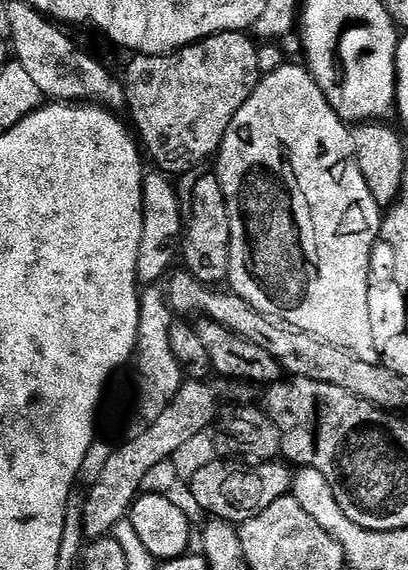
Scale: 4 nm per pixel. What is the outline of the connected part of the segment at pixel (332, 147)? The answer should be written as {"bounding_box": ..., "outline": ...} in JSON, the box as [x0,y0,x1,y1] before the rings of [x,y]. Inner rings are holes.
{"bounding_box":[215,62,383,364],"outline":[[[285,62],[274,73],[262,75],[257,89],[243,102],[239,114],[231,122],[227,134],[223,138],[215,157],[215,174],[223,186],[223,194],[227,198],[227,210],[231,218],[231,266],[229,267],[228,287],[233,295],[243,298],[259,314],[268,316],[270,320],[295,332],[306,332],[323,344],[348,352],[355,360],[368,364],[377,364],[379,357],[373,346],[373,327],[371,326],[371,310],[369,309],[369,263],[373,260],[373,243],[378,243],[381,234],[383,210],[371,198],[371,190],[367,190],[367,182],[363,182],[363,174],[359,174],[359,166],[353,157],[353,138],[351,128],[346,121],[335,114],[333,107],[315,82],[308,67],[300,63]]]}

